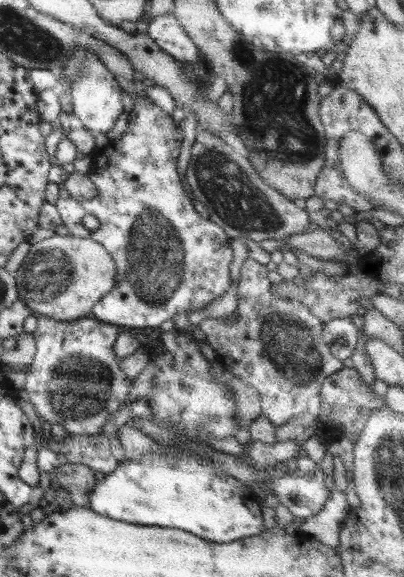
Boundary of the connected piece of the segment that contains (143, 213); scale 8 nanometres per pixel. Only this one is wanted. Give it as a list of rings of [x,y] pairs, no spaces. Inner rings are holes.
[[[135,101],[135,106],[131,110],[131,116],[128,121],[128,129],[122,134],[121,138],[112,140],[110,144],[101,148],[101,156],[97,156],[95,162],[90,164],[90,169],[87,174],[89,174],[93,184],[98,188],[97,196],[91,200],[80,200],[79,204],[77,204],[77,199],[71,200],[73,204],[67,204],[69,200],[57,200],[55,206],[59,212],[62,225],[67,228],[69,235],[90,238],[102,244],[116,264],[115,286],[97,301],[97,304],[93,306],[90,312],[90,316],[108,321],[109,324],[127,326],[129,328],[155,328],[161,326],[163,322],[173,319],[175,314],[197,312],[197,310],[205,308],[215,298],[223,295],[231,286],[229,264],[231,264],[233,258],[233,251],[230,245],[231,239],[227,236],[227,233],[219,225],[202,218],[194,209],[191,199],[183,189],[182,179],[179,177],[179,173],[177,173],[177,162],[183,141],[183,134],[181,134],[180,128],[175,128],[173,119],[154,103],[149,104],[149,102]],[[88,214],[99,220],[100,226],[95,231],[83,228],[82,220]]]

